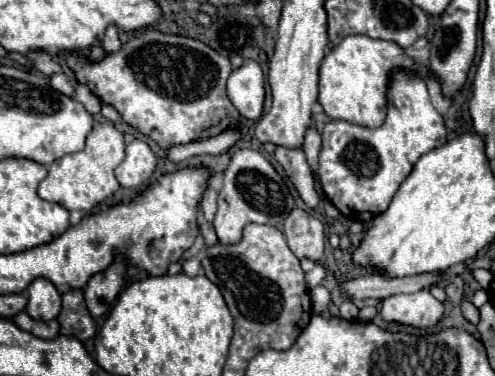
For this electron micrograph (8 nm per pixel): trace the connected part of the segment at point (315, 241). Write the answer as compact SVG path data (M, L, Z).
M293 209L285 219L283 233L289 243L289 249L299 259L309 257L313 261L319 261L323 257L325 227L311 213L307 213L303 209Z

